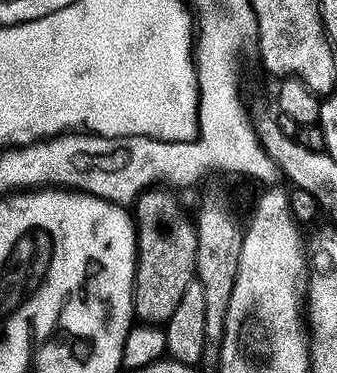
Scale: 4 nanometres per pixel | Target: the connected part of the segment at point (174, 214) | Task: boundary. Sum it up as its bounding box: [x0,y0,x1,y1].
[133,188,199,327]

